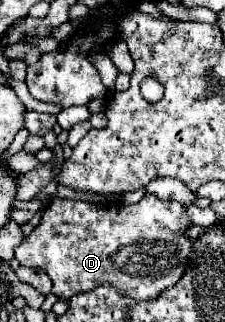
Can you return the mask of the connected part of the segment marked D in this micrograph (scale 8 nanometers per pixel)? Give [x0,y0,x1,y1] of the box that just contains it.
[16,194,192,300]

